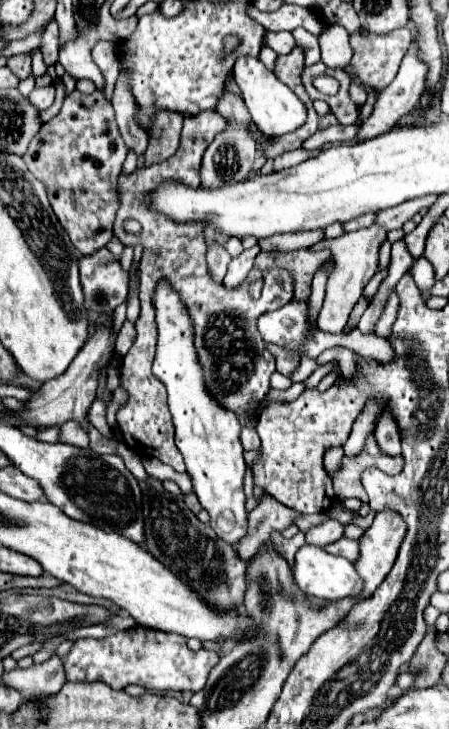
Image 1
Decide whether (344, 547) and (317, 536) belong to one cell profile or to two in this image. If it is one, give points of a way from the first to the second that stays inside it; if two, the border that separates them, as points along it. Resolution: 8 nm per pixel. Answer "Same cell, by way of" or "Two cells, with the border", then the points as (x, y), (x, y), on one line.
Two cells, with the border (325, 549), (326, 547), (329, 547), (331, 544), (333, 544), (333, 542), (336, 542), (337, 540), (339, 540), (339, 538), (343, 537)

